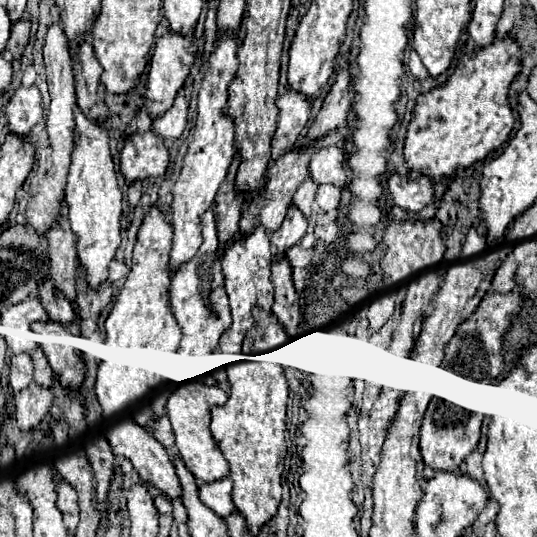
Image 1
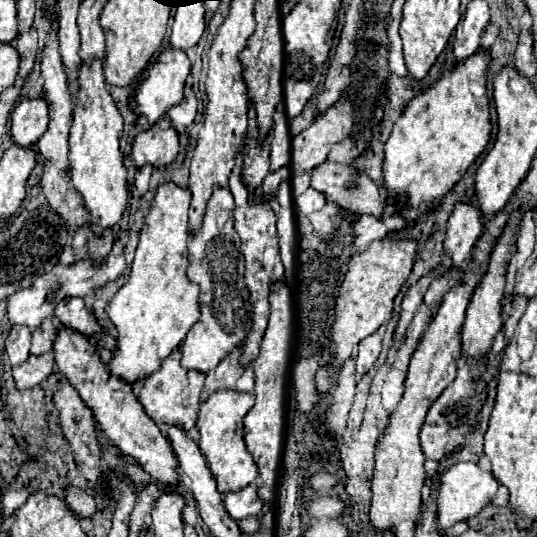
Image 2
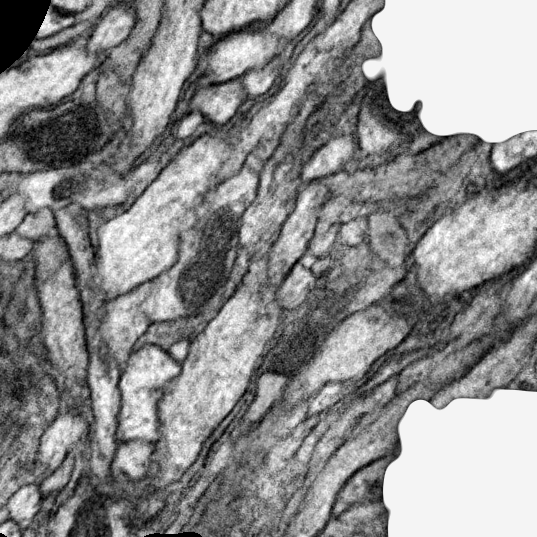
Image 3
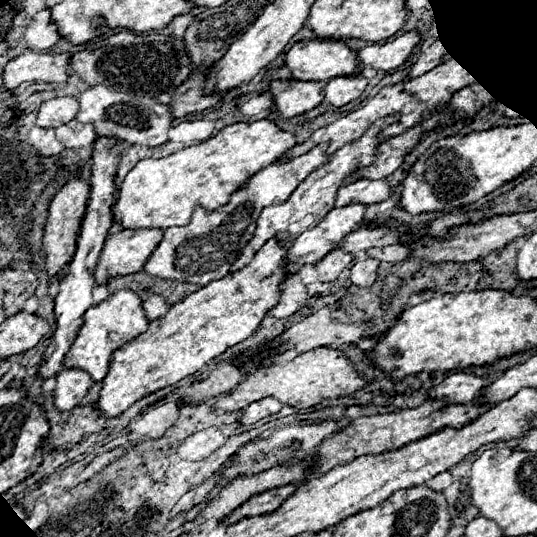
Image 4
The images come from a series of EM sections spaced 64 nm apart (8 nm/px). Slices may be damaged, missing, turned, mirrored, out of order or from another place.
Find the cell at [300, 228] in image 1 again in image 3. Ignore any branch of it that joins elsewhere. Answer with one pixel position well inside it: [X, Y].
[331, 210]

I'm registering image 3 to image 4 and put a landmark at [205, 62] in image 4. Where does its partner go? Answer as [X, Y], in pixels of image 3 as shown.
[126, 106]

